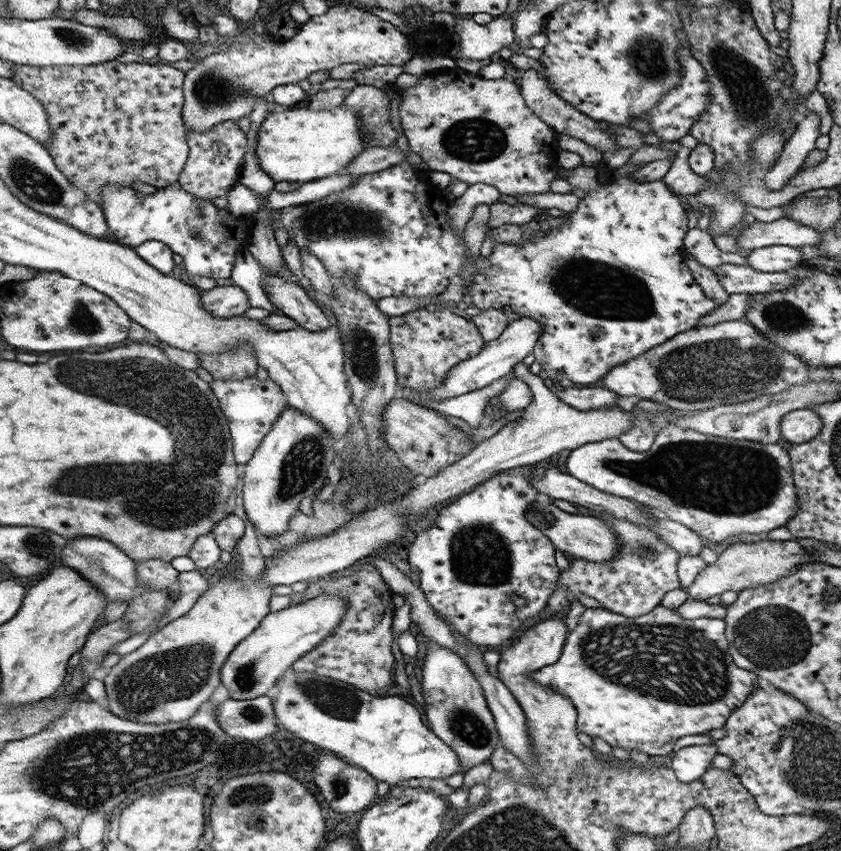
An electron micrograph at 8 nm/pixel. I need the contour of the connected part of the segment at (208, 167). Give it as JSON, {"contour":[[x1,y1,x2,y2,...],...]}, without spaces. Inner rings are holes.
{"contour":[[227,120,216,126,214,130,187,131,187,144,190,146,190,158,187,159,177,185,208,200,218,198,218,196,227,196,229,190,239,184,244,157,247,153,247,136,238,124,233,120]]}

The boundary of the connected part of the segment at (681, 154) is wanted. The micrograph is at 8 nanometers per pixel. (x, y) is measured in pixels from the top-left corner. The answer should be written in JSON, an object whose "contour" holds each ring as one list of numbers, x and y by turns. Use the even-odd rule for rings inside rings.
{"contour":[[683,145,676,148,678,156,673,160,673,166,662,180,677,195,695,195,702,189,709,187,716,175,699,175,696,174,689,165,689,154,691,149]]}

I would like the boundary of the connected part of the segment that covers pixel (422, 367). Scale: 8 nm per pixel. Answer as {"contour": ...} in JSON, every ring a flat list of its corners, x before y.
{"contour":[[441,306,436,312,419,309,403,316,394,316,390,318,390,326,391,349,395,357,395,371,398,373,399,384,412,391,434,391,442,385,442,381,447,380,452,368,459,362,478,355,486,343,478,328,472,322,468,322,464,314,451,312,446,306]]}

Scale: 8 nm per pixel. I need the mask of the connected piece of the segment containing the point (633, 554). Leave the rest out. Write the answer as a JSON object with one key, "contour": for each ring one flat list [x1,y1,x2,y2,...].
{"contour":[[605,512,596,516,605,520,614,530,621,548,612,560,606,562,592,562,583,558,575,558,570,562,570,569,562,571,563,574,560,575,560,586,551,594,548,608,552,612,570,609,570,598,579,601,580,596,586,594,598,600,605,609,627,617,637,617,647,615,652,608,658,607,666,592,681,588,678,564,682,554,667,544,656,530]]}

